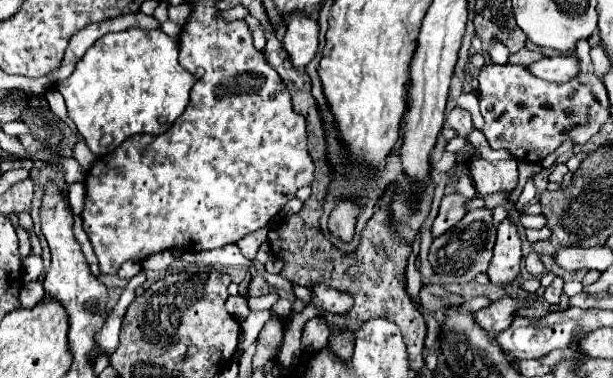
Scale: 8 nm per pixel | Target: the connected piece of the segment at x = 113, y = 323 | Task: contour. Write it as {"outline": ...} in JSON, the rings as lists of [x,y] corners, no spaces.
{"outline":[[[126,287],[124,293],[122,293],[122,297],[120,297],[120,301],[118,301],[118,305],[116,305],[116,309],[110,313],[110,317],[106,317],[104,327],[102,327],[100,333],[96,335],[96,341],[98,341],[98,351],[96,351],[96,355],[98,355],[98,353],[108,353],[108,355],[112,355],[112,353],[116,351],[116,347],[118,347],[118,337],[120,337],[120,323],[122,323],[122,317],[124,317],[124,313],[126,313],[126,309],[128,309],[128,305],[130,305],[132,301],[134,301],[132,289]]]}

